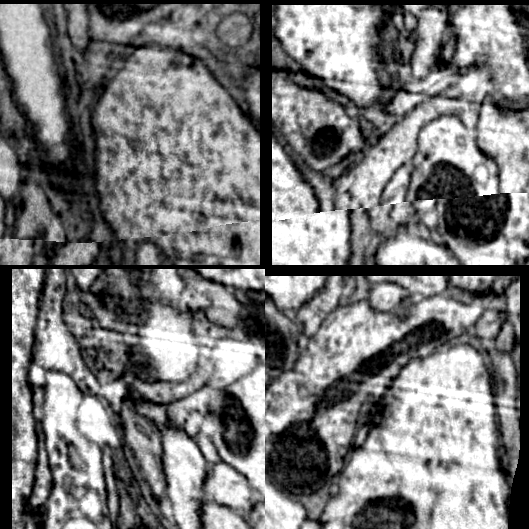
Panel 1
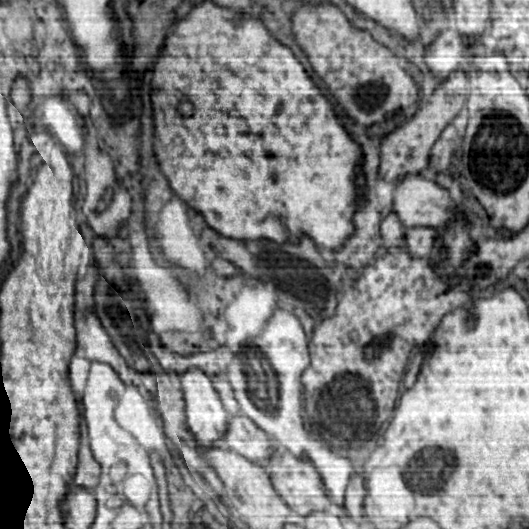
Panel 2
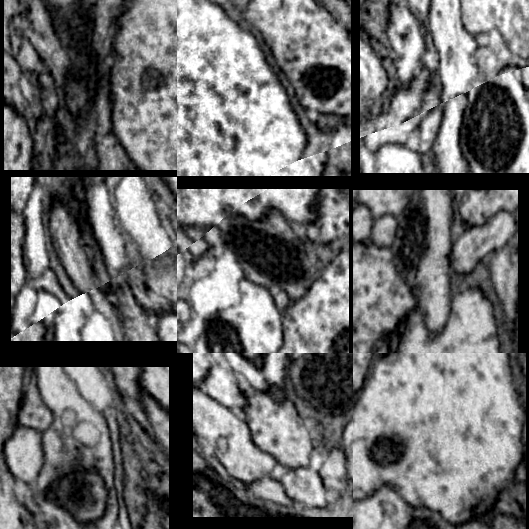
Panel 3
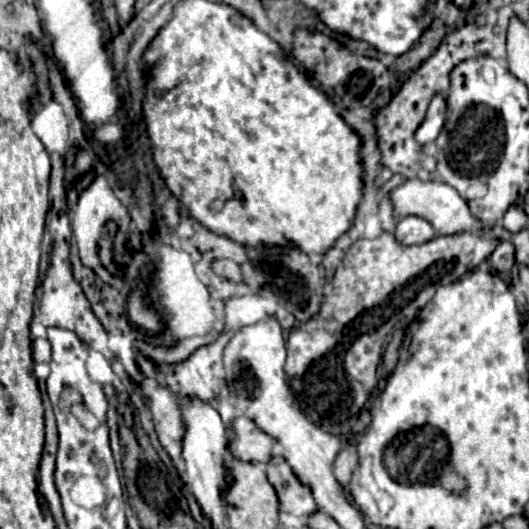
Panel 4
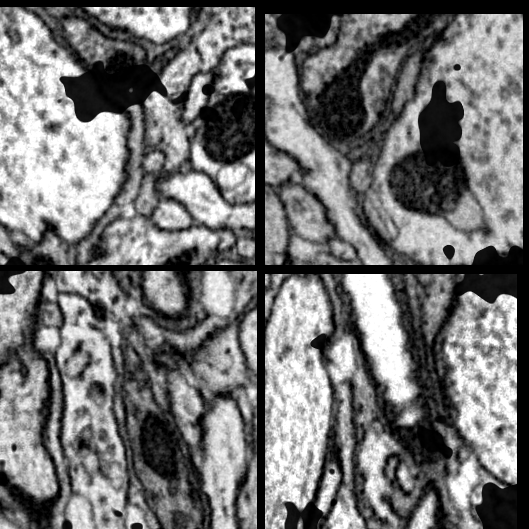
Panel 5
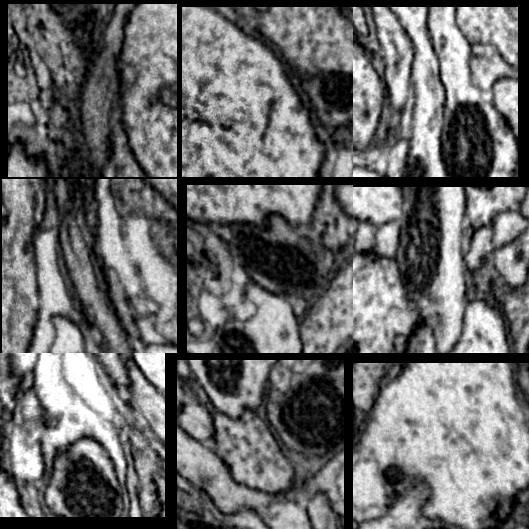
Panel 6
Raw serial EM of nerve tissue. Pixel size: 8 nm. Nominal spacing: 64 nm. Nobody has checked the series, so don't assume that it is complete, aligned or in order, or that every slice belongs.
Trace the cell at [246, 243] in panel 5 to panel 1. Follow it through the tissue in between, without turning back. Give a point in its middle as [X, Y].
[488, 328]

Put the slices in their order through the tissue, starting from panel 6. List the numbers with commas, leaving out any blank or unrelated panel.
6, 3, 2, 1, 4, 5

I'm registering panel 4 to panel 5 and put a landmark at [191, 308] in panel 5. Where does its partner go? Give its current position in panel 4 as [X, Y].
[177, 337]

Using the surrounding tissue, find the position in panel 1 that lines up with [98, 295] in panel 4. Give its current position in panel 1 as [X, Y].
[95, 342]

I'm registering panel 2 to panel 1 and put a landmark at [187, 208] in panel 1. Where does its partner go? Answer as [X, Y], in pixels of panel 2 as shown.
[254, 167]

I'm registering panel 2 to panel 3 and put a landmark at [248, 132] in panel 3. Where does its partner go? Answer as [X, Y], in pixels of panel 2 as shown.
[291, 149]

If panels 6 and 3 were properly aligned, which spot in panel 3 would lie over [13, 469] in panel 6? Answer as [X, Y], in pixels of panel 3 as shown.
[7, 463]

